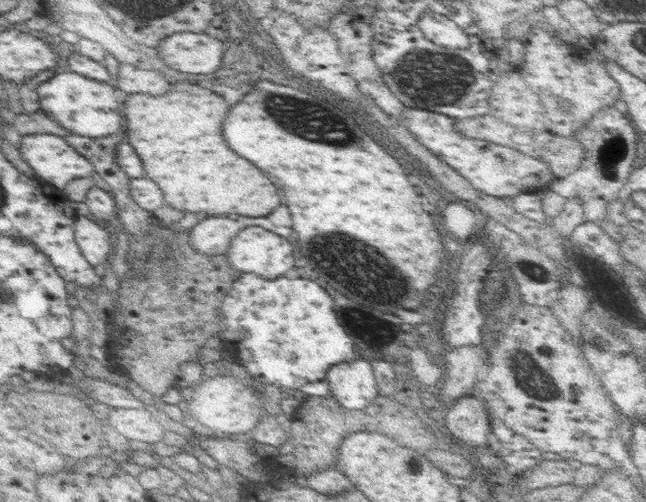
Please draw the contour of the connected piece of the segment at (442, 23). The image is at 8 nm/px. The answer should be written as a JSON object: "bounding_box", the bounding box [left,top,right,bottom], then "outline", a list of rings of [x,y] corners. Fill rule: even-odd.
{"bounding_box":[418,12,470,48],"outline":[[[426,12],[422,14],[418,26],[422,28],[424,36],[438,46],[446,46],[446,48],[468,48],[470,46],[470,38],[452,20],[448,20],[442,14]]]}

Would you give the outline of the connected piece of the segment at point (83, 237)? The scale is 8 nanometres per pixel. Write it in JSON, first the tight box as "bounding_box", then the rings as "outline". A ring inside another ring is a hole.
{"bounding_box":[74,216,116,265],"outline":[[[80,216],[74,224],[74,236],[86,261],[91,265],[102,264],[111,252],[116,235],[110,234],[96,222]]]}

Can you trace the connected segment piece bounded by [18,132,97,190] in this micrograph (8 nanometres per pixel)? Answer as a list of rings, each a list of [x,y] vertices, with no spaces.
[[[44,133],[44,134],[26,134],[20,138],[20,156],[26,161],[34,171],[38,178],[46,180],[46,183],[56,186],[63,190],[70,180],[74,178],[97,178],[97,170],[94,165],[79,154],[64,137]]]

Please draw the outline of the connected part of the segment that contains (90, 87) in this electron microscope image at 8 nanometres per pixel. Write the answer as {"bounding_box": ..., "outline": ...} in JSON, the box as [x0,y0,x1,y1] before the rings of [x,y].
{"bounding_box":[33,72,122,138],"outline":[[[62,72],[62,74],[56,74],[54,78],[50,76],[46,80],[38,80],[33,84],[36,85],[38,93],[38,108],[73,134],[100,138],[120,130],[120,124],[122,124],[120,110],[118,110],[120,104],[110,84],[90,80],[74,72]]]}

